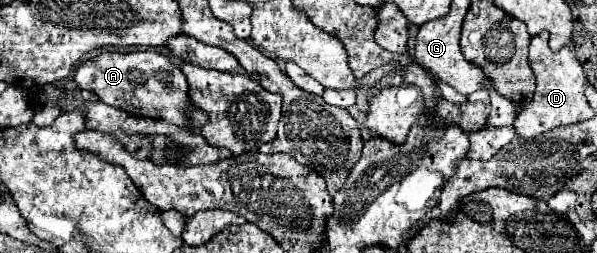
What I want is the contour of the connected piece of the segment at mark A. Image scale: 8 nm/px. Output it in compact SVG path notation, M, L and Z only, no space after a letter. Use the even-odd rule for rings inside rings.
M104 51L88 61L84 61L76 73L74 81L80 89L88 89L98 95L98 99L116 109L124 109L138 117L164 119L174 125L192 125L200 129L206 121L206 115L188 101L188 85L184 73L168 57L156 51ZM186 109L186 113L184 113Z

